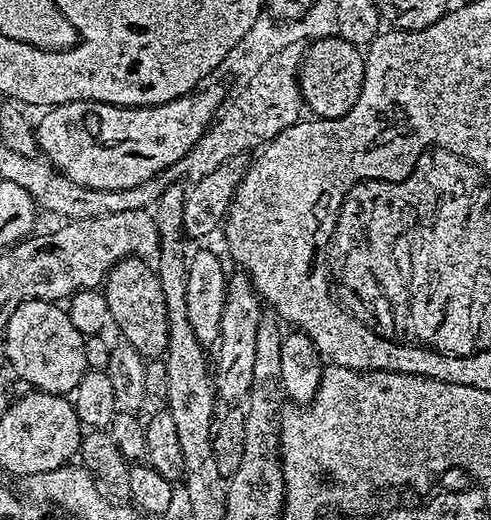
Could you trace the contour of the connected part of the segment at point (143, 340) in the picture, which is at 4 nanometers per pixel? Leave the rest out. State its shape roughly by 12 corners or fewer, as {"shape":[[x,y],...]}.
{"shape":[[124,258],[103,283],[110,319],[145,360],[168,348],[158,271]]}

